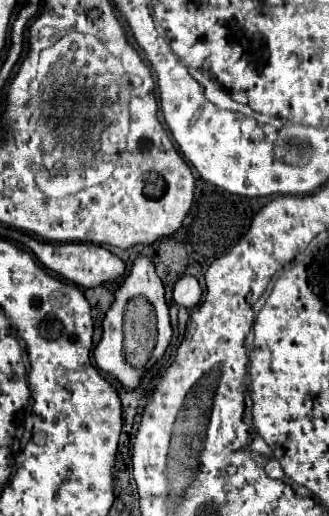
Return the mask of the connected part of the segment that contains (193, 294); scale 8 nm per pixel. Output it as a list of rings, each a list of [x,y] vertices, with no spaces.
[[[182,275],[182,277],[176,281],[176,285],[174,285],[172,297],[174,297],[174,301],[176,301],[178,305],[194,307],[194,305],[200,301],[200,297],[202,297],[202,289],[200,289],[196,277],[192,277],[192,275]]]

